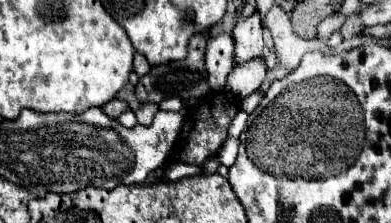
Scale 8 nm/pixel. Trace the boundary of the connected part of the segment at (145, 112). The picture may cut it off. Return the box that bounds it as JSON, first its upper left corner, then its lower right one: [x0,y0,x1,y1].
[135,104,159,124]

